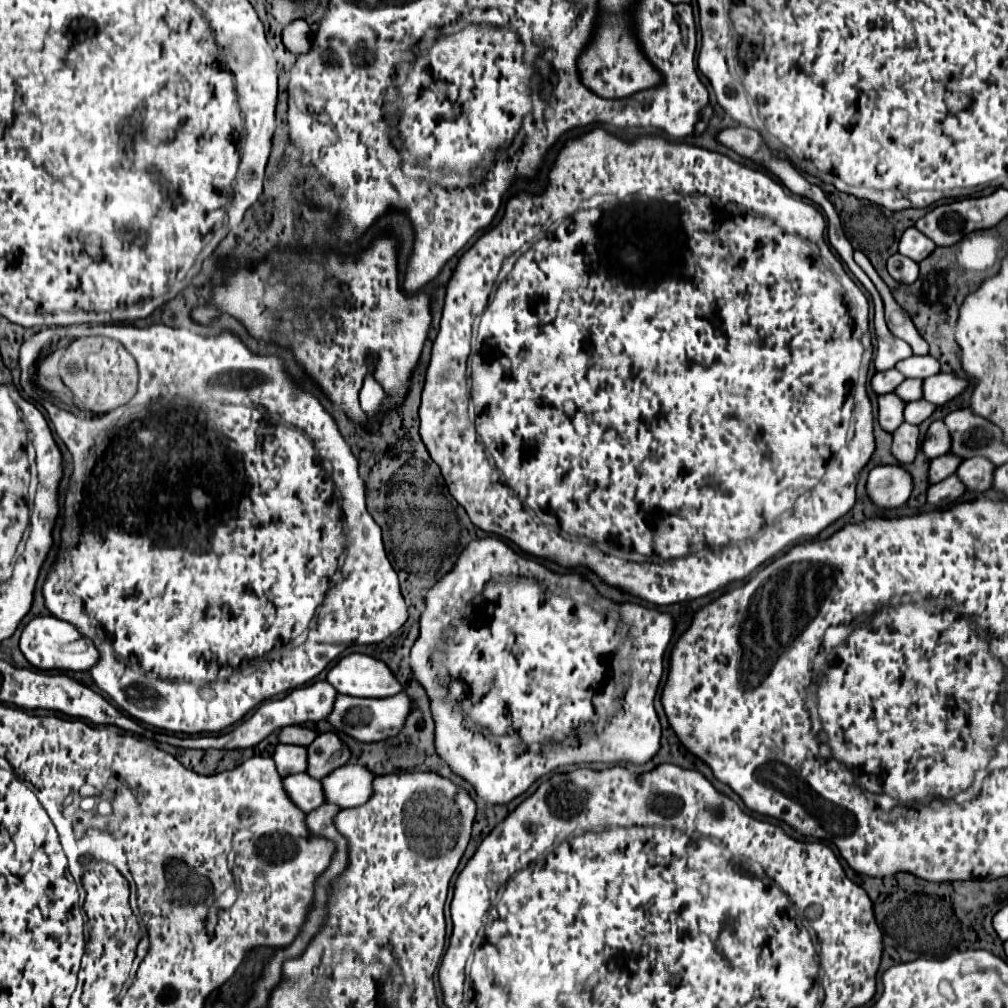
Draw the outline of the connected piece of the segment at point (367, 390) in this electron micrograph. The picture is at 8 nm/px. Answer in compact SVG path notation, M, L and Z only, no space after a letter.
M368 374L364 380L364 386L360 390L360 406L370 418L376 420L376 414L378 414L378 408L380 408L384 396L386 394L384 394L382 386L372 378L372 374Z

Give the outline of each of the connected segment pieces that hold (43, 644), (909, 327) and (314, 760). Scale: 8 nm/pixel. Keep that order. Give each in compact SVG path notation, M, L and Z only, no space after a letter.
M40 616L30 620L20 638L20 650L26 660L40 670L72 670L72 672L88 672L98 662L98 650L94 642L84 636L74 624L58 620L54 616Z
M856 250L853 257L855 262L872 280L883 300L886 324L888 324L890 332L894 336L906 340L912 346L914 354L928 354L928 342L918 334L918 330L916 330L912 318L908 316L908 312L900 304L896 304L892 292L880 278L878 272L874 270L867 256L863 252Z
M324 732L308 746L308 774L320 780L328 776L328 772L336 770L338 766L344 766L348 758L350 758L350 750L338 738L338 734Z

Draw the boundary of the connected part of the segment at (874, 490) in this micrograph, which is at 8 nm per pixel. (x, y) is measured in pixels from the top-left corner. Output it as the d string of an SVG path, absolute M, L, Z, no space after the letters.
M876 466L868 476L868 496L882 508L898 508L912 494L912 476L900 466Z

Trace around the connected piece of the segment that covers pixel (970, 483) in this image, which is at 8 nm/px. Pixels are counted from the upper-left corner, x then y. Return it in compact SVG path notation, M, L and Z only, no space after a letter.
M968 458L960 464L956 474L966 484L966 490L986 492L992 486L992 470L996 470L996 466L992 466L988 458Z

